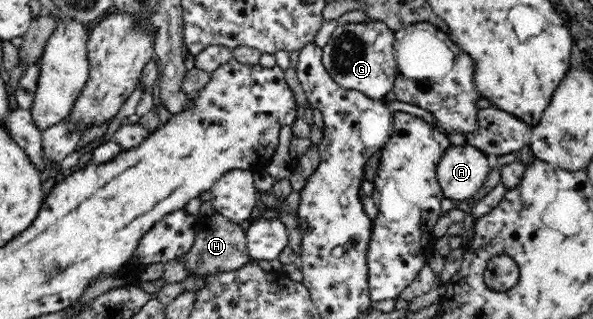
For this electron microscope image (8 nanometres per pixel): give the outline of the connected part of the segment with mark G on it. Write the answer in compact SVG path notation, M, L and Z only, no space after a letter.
M379 21L338 23L322 48L323 67L341 88L356 90L369 98L386 102L398 73L397 61L394 59L394 40L394 31Z

